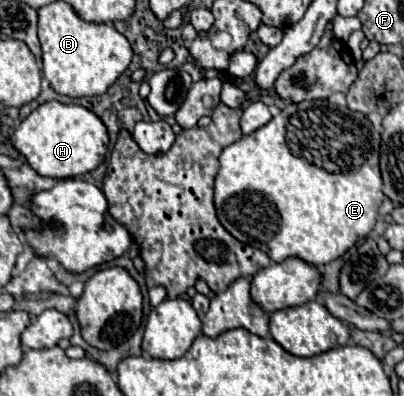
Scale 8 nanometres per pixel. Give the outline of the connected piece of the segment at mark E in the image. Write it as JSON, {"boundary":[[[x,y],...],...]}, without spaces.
{"boundary":[[[302,101],[302,103],[286,105],[280,115],[272,117],[266,125],[262,125],[260,129],[256,129],[250,135],[244,135],[240,141],[228,145],[222,151],[222,155],[220,155],[220,171],[218,171],[216,187],[214,187],[214,193],[216,193],[214,195],[214,203],[216,203],[216,213],[218,213],[220,223],[238,241],[264,251],[276,263],[284,261],[286,257],[300,257],[300,259],[320,267],[320,265],[326,265],[326,263],[330,263],[330,261],[334,261],[338,257],[342,257],[358,239],[366,237],[374,229],[376,217],[378,217],[378,207],[380,207],[380,203],[384,199],[380,175],[382,175],[380,173],[380,133],[366,119],[366,115],[362,115],[358,111],[352,111],[348,107],[340,107],[340,105],[330,103],[330,101]]]}

